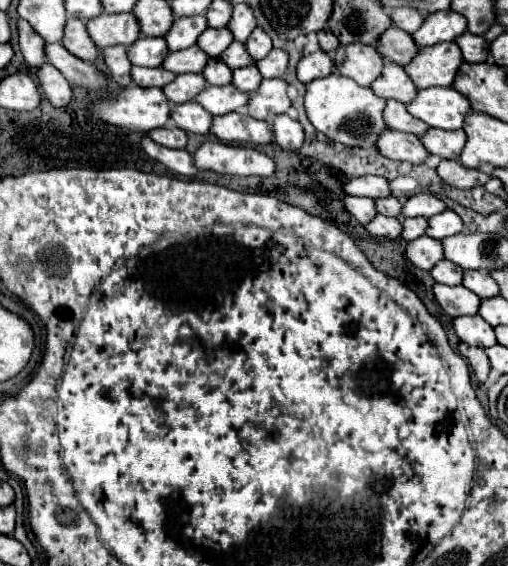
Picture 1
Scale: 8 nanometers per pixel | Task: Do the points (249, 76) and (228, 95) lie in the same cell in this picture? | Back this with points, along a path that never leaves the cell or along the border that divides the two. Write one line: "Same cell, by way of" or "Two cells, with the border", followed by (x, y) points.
Two cells, with the border (232, 83), (233, 86), (236, 86), (240, 91), (250, 92), (253, 94)

